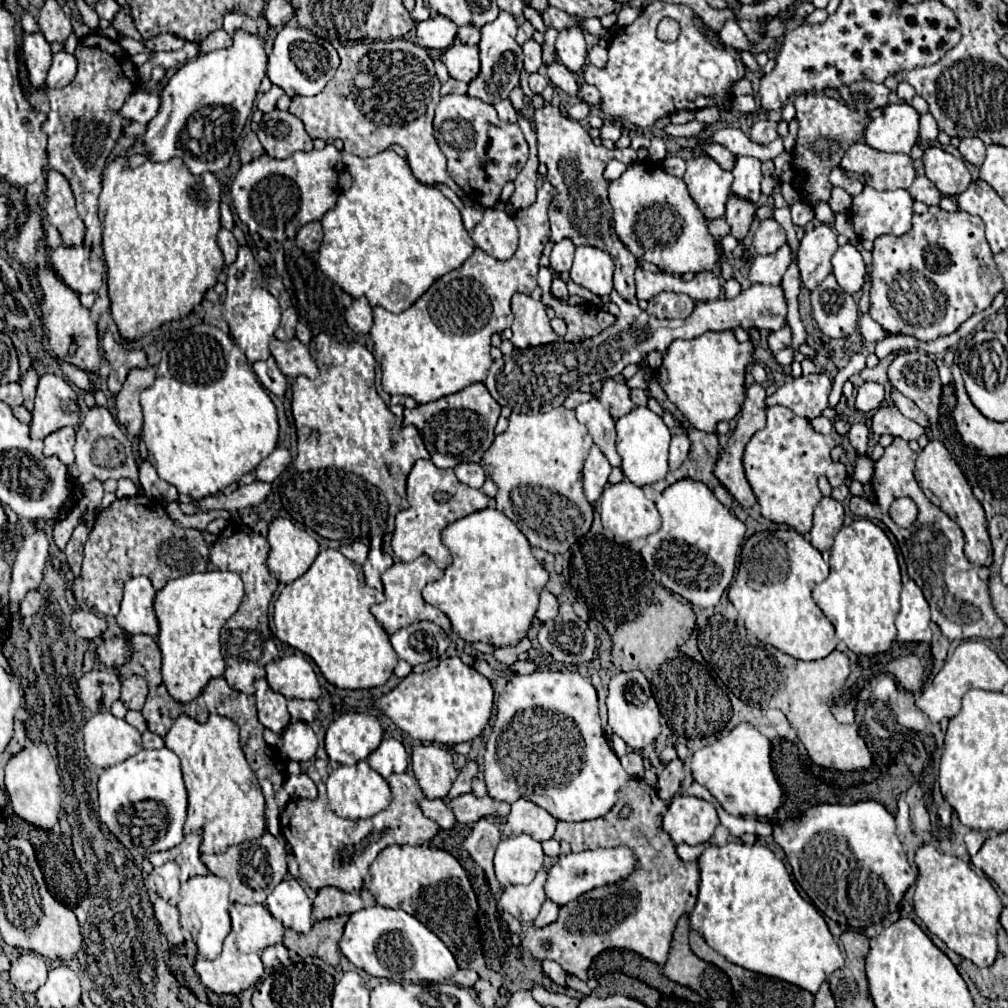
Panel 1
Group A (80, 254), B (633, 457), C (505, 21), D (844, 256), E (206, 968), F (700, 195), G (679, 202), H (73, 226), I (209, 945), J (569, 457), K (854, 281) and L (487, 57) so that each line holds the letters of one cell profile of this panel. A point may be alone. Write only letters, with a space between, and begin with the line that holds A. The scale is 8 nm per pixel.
A
B
C L
D K
E
F
G
H
I
J

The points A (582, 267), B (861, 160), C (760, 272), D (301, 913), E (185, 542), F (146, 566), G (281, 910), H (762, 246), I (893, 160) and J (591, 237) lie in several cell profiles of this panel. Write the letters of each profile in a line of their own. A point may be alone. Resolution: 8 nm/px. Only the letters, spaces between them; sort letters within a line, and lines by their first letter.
A
B I
C
D G
E F
H
J

